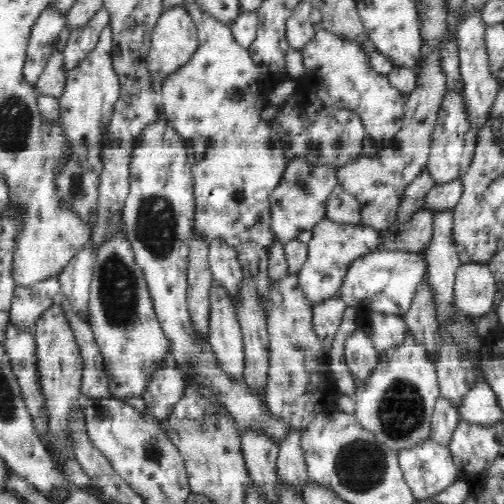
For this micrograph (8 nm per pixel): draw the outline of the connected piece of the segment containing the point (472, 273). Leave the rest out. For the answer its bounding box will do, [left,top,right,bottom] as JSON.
[453,264,496,320]

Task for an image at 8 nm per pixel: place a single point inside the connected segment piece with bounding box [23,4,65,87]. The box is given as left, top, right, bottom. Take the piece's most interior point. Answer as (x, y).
(44, 36)

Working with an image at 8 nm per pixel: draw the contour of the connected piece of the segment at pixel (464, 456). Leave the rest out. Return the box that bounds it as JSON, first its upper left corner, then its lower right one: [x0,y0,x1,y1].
[447,420,502,475]

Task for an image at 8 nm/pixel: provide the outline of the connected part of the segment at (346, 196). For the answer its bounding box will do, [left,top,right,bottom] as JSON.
[326,186,362,224]

